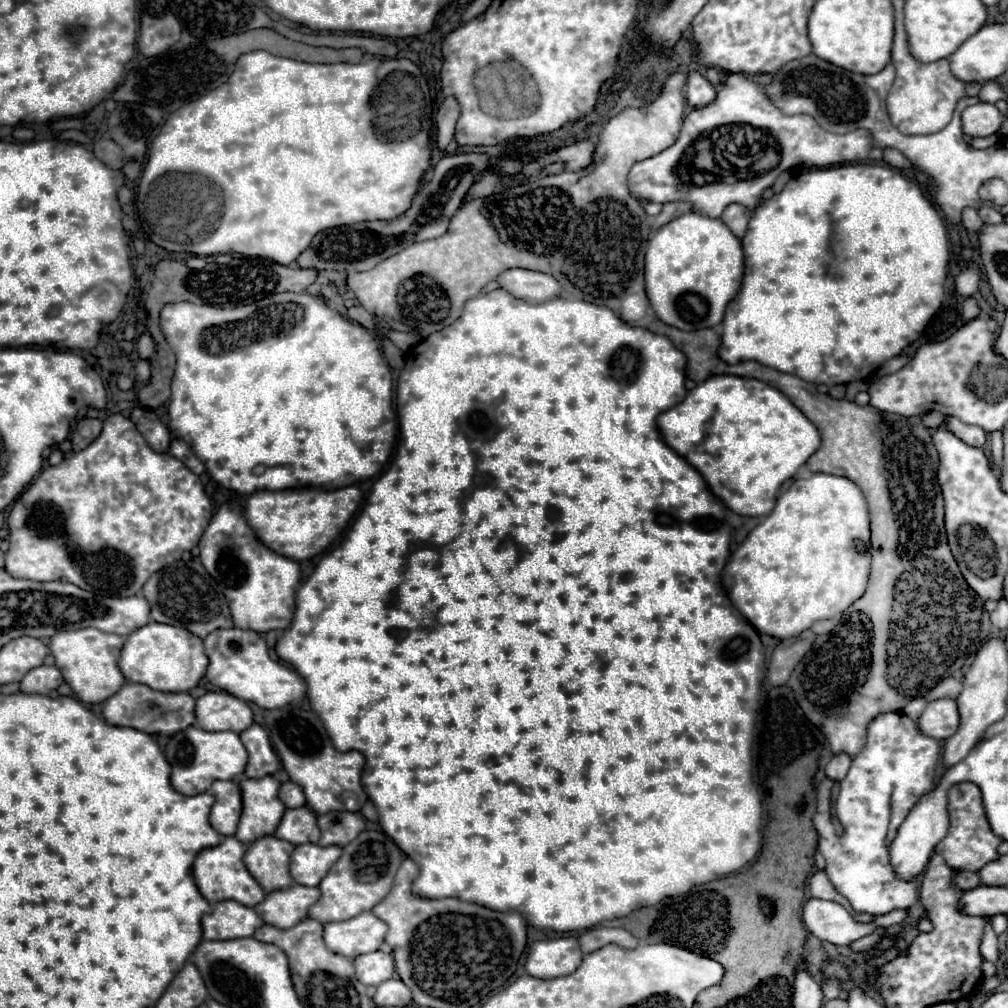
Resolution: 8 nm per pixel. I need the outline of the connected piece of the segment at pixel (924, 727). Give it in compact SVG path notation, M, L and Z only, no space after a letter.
M939 698L929 702L921 718L917 720L921 732L935 740L947 740L957 732L959 712L953 698Z

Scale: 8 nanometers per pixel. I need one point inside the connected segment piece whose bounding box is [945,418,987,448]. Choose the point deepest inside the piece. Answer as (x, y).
(973, 435)

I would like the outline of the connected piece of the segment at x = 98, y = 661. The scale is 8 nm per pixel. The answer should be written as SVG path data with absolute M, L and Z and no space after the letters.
M97 628L55 632L55 636L49 640L49 650L55 656L55 666L61 670L63 680L71 686L75 696L85 704L95 704L95 688L99 704L125 684L125 678L115 664L115 660L119 660L119 648L123 648L123 636L99 632Z

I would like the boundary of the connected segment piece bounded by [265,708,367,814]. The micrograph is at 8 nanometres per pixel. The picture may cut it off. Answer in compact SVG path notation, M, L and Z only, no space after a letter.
M279 708L279 712L265 712L265 726L271 734L275 750L279 752L285 772L303 788L307 806L315 814L335 810L359 812L363 808L367 802L367 794L361 786L361 768L365 758L355 750L337 752L315 712L303 708Z

